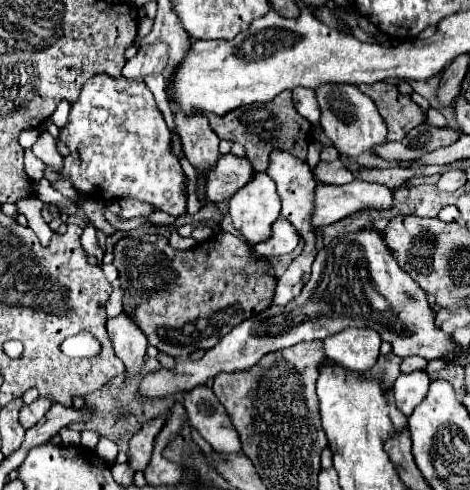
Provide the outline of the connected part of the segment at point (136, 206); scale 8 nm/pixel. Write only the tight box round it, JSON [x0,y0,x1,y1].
[119,198,153,218]

